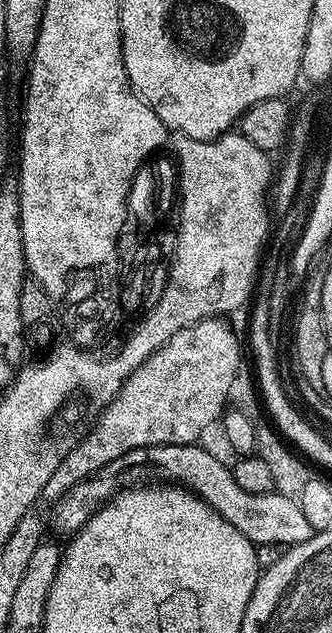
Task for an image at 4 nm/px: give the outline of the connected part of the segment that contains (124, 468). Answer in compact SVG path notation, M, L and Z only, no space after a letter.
M202 444L188 446L145 446L132 448L132 452L124 452L124 456L116 456L112 464L104 464L92 476L80 480L60 500L52 506L52 530L65 536L73 536L90 517L105 506L115 494L133 488L139 484L173 484L190 491L191 494L203 498L236 532L240 532L250 542L258 546L289 548L308 540L315 530L308 524L300 504L293 497L279 492L257 494L244 492L240 484L236 484L234 471L225 466L214 454L209 454Z

